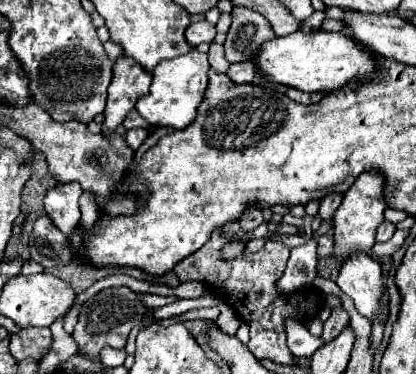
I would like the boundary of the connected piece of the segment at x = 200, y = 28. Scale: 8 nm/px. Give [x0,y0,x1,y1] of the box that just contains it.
[186,19,216,47]

